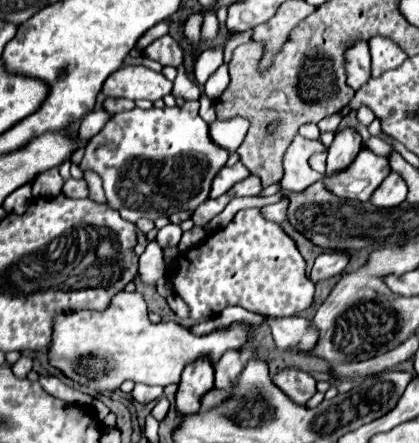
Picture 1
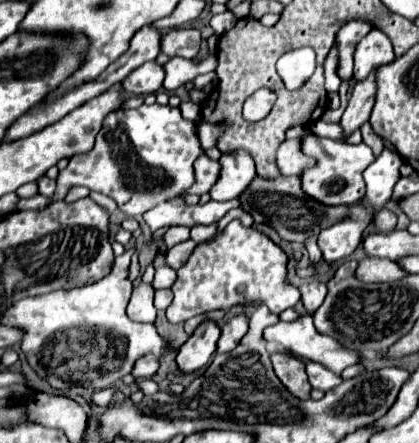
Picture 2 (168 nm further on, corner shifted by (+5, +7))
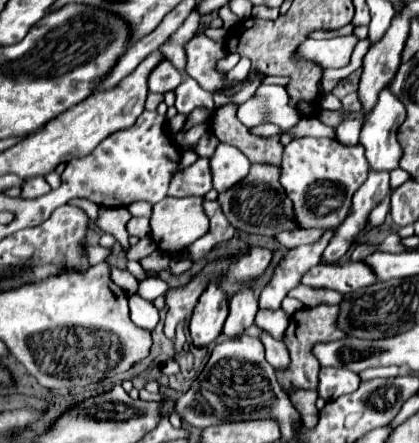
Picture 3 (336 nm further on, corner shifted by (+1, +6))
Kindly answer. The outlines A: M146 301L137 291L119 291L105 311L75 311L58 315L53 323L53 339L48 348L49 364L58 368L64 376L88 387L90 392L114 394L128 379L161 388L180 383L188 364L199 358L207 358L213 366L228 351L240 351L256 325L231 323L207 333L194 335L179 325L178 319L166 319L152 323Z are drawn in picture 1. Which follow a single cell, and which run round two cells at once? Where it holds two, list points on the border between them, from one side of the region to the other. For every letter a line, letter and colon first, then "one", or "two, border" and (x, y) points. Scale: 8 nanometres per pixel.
A: one

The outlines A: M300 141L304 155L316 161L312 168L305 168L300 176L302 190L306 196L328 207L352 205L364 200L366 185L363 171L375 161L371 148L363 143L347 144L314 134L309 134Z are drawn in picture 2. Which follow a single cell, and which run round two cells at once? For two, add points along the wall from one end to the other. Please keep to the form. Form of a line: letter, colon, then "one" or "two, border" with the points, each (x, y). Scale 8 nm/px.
A: one

